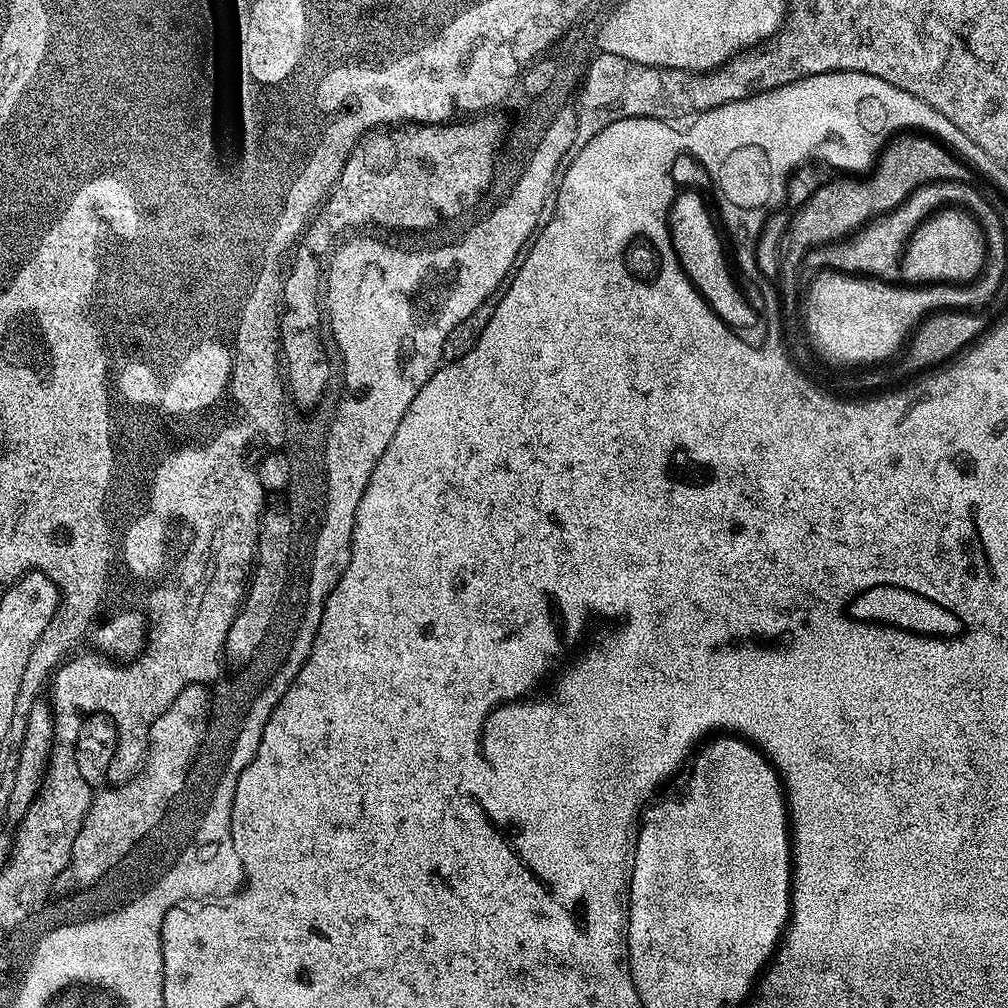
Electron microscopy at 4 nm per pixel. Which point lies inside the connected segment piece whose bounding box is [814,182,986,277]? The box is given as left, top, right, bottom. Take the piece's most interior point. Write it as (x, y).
(872, 249)

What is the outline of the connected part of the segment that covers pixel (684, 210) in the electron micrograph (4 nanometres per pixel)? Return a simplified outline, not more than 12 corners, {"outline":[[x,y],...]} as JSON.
{"outline":[[677,191],[668,220],[696,290],[718,313],[743,315],[714,212],[696,192]]}

